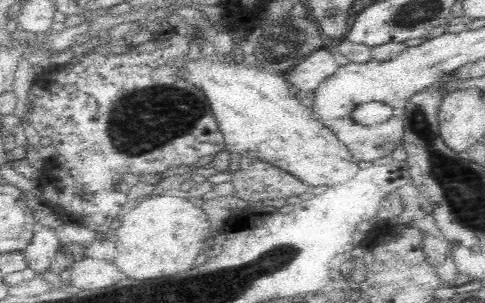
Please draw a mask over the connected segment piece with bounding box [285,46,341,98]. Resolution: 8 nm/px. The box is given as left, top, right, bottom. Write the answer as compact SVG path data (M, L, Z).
M322 48L306 55L300 64L297 64L285 73L287 82L302 96L309 98L324 82L336 74L341 60L330 48Z

